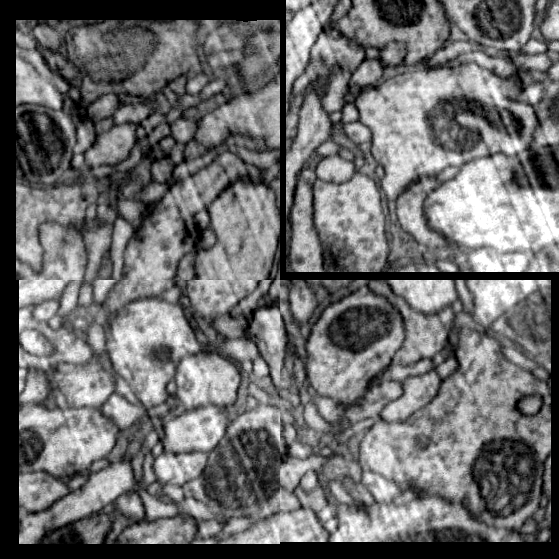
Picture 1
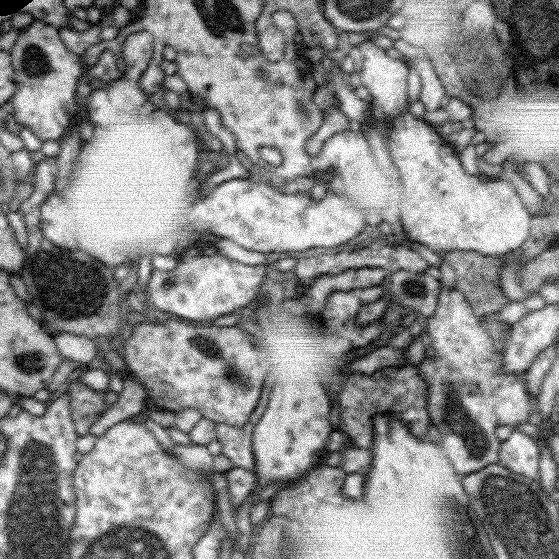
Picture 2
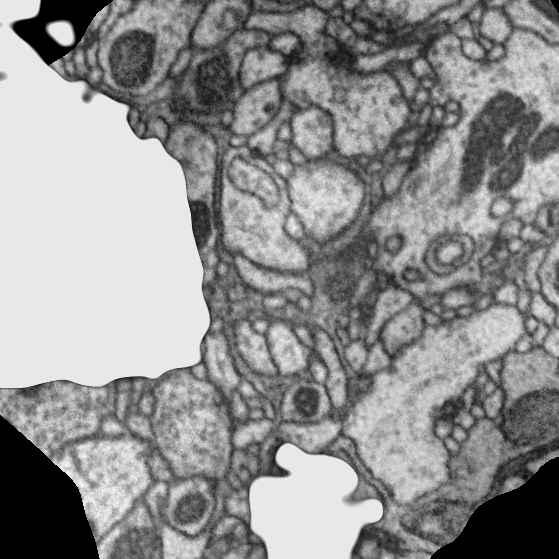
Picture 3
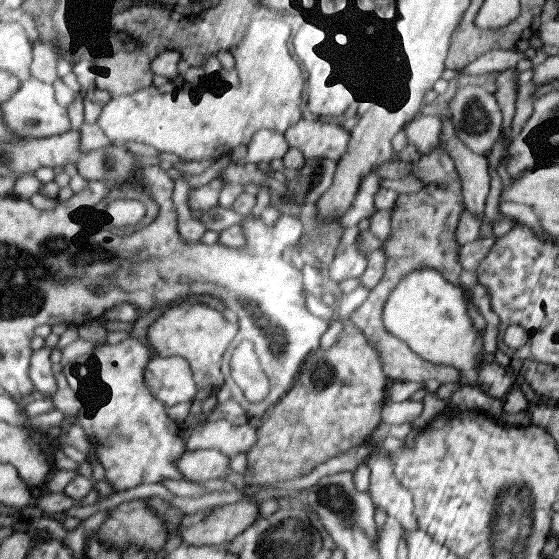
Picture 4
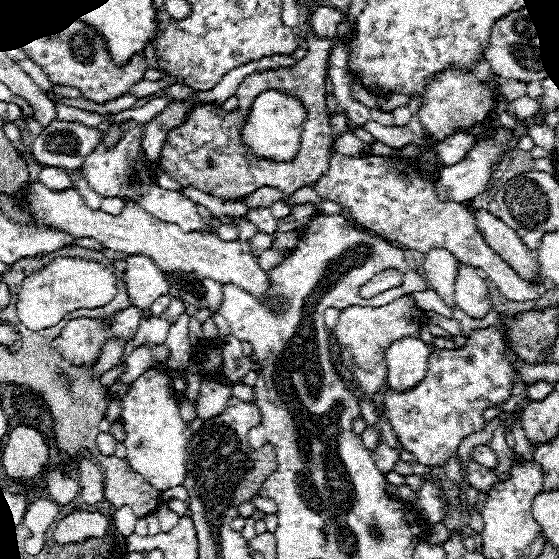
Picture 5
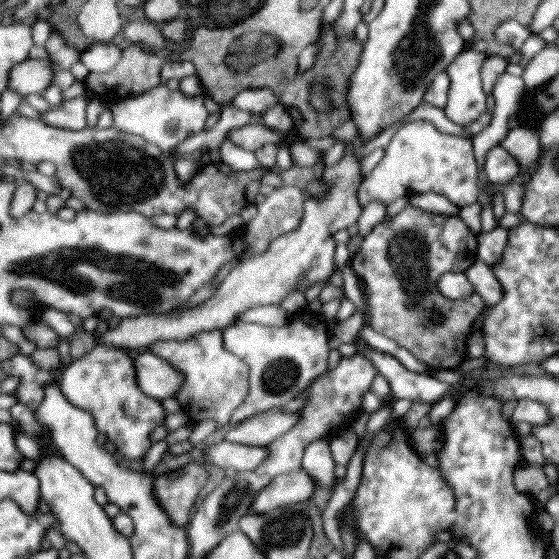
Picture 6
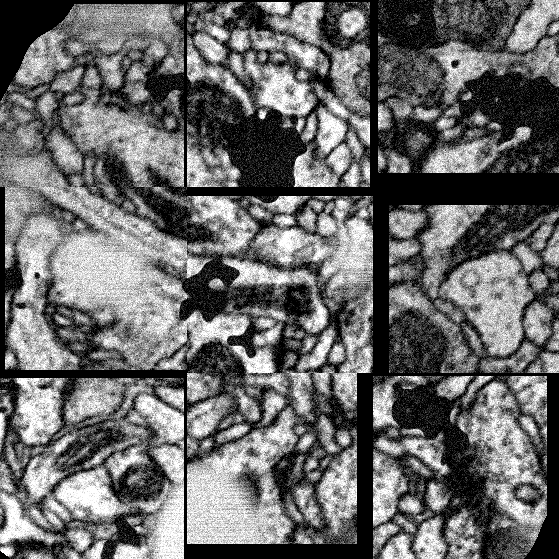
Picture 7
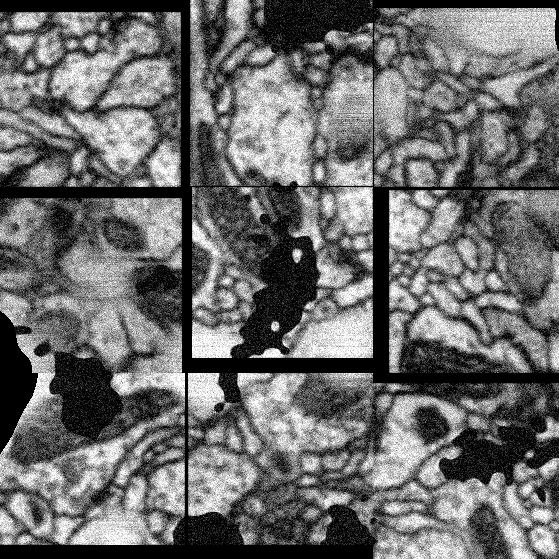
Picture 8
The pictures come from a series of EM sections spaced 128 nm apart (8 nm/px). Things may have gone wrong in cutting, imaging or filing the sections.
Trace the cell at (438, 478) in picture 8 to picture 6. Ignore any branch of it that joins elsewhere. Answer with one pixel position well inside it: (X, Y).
(502, 167)

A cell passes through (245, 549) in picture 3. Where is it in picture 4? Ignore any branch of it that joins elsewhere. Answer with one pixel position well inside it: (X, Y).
(495, 60)

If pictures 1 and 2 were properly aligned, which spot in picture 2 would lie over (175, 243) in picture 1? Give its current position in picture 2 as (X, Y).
(301, 150)

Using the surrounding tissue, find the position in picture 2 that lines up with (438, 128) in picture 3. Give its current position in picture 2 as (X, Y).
(180, 85)

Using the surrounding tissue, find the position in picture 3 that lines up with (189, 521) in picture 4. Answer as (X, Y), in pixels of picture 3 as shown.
(229, 27)

